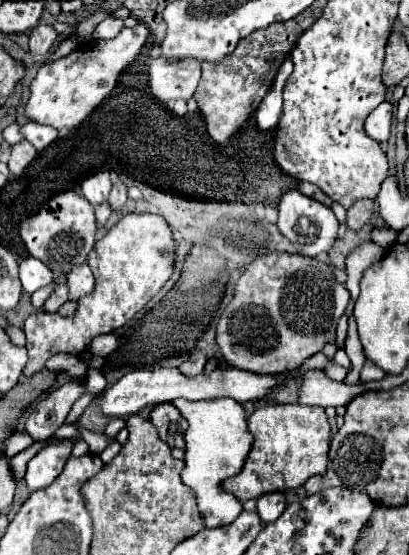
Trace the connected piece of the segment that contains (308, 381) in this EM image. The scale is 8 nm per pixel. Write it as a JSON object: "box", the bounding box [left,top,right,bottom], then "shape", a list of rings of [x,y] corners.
{"box":[298,370,362,406],"shape":[[[312,370],[300,374],[298,378],[302,378],[302,392],[298,402],[306,406],[346,406],[354,396],[362,394],[362,382],[356,382],[352,386],[344,382],[334,382],[326,378],[322,370]]]}

